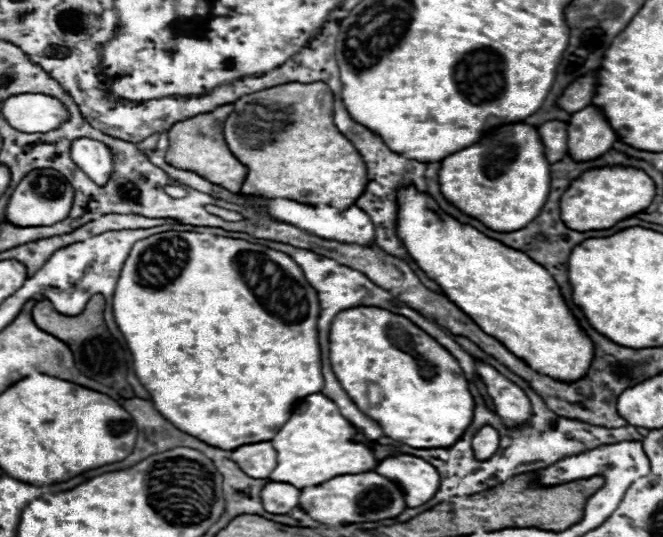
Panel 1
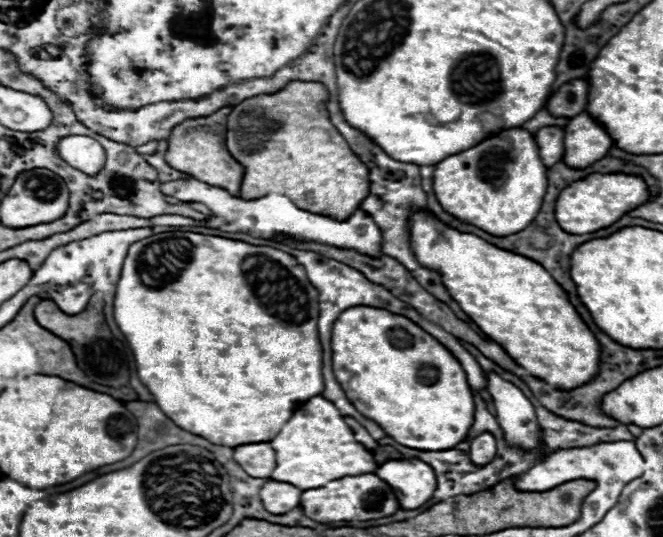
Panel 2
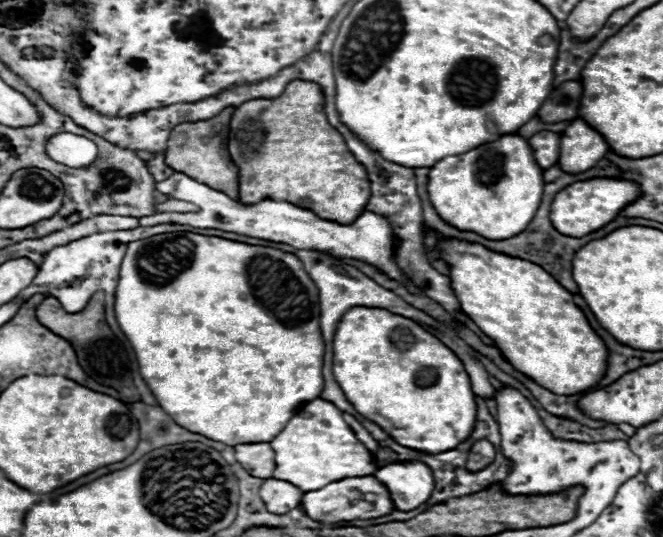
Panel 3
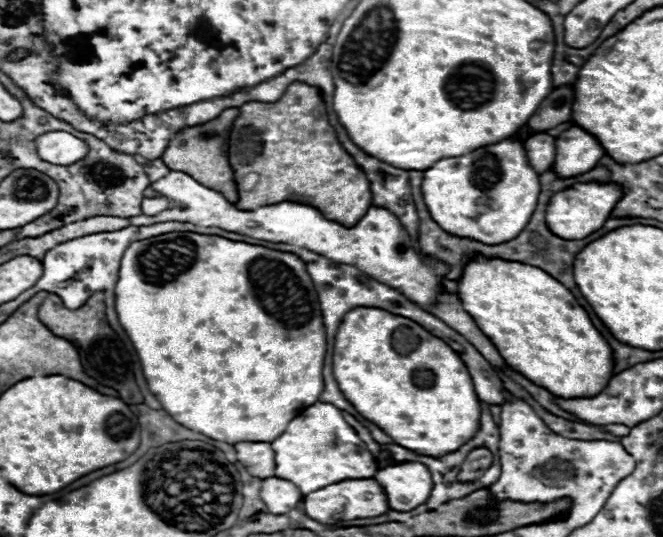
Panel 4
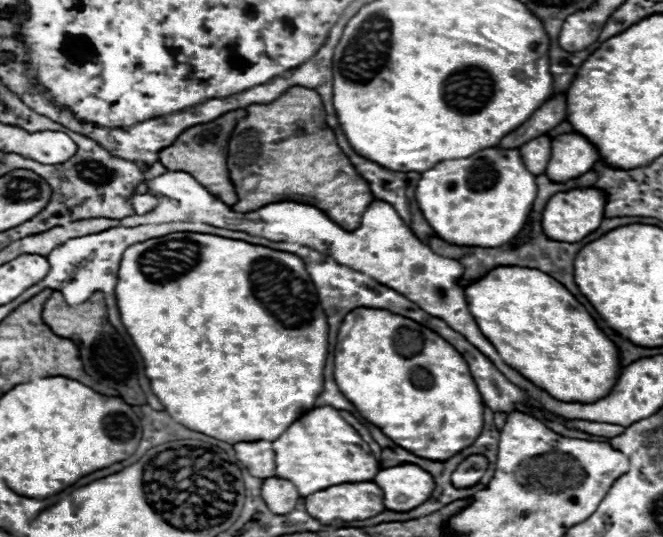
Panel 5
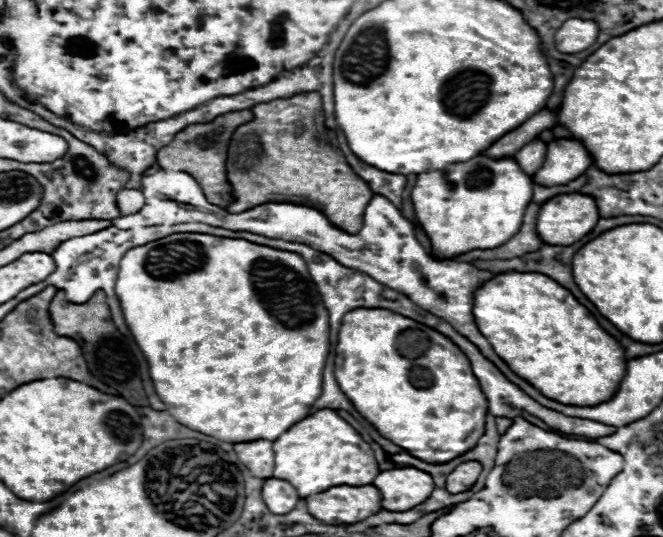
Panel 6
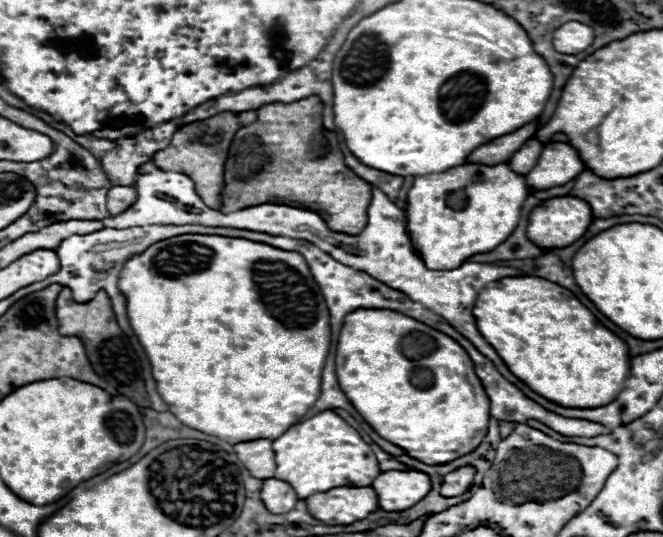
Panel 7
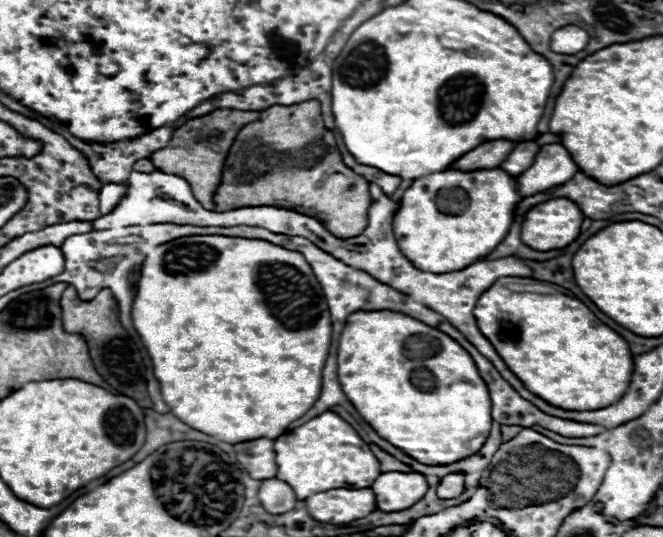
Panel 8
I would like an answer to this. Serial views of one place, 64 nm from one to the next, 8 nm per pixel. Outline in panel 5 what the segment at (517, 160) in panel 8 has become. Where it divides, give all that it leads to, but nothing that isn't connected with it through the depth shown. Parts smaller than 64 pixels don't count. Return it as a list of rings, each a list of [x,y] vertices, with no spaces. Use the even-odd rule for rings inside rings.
[[[538,136],[520,148],[520,156],[528,172],[538,176],[546,170],[546,164],[550,160],[550,142],[550,136]]]

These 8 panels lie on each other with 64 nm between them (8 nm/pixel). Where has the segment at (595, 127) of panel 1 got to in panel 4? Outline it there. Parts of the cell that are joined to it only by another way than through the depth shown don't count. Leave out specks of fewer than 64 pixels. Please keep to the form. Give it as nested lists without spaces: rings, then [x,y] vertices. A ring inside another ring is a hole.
[[[572,126],[556,138],[556,156],[552,170],[560,178],[578,176],[590,172],[602,156],[604,150],[598,140],[582,128]]]

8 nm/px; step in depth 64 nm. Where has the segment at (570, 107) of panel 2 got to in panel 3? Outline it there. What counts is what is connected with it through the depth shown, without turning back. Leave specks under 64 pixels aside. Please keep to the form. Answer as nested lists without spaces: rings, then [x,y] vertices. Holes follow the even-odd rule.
[[[564,82],[560,84],[548,100],[542,104],[538,118],[544,124],[554,124],[562,120],[574,120],[578,114],[578,104],[582,96],[582,84],[580,82]]]

